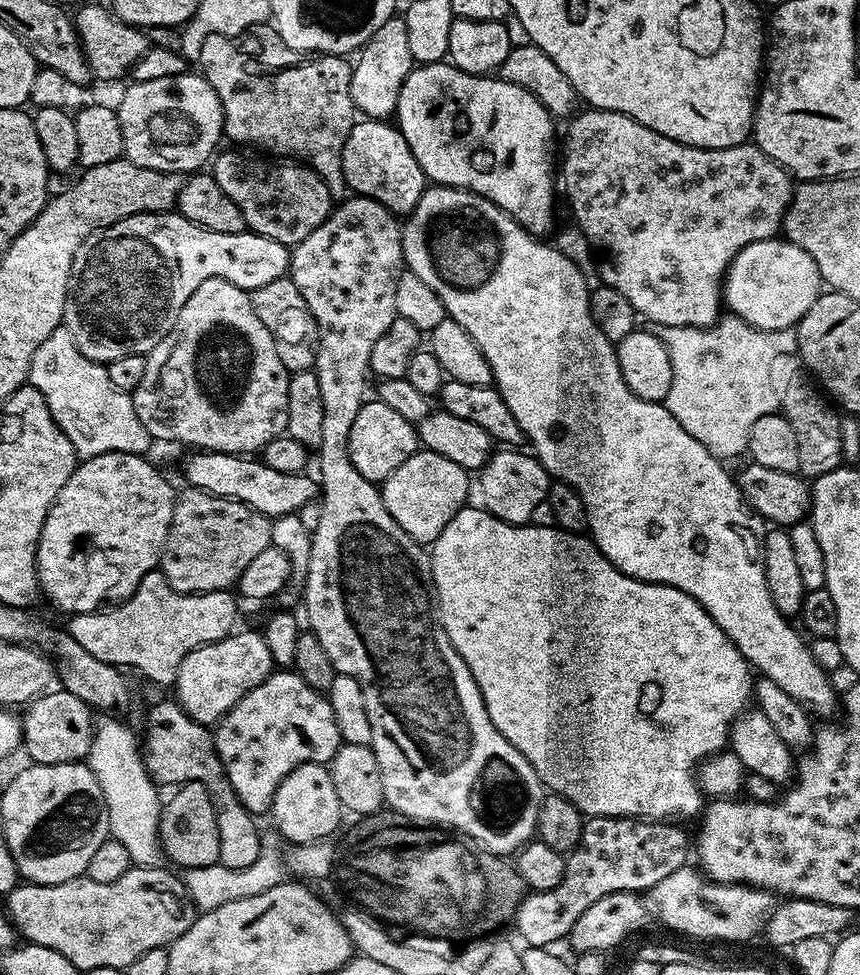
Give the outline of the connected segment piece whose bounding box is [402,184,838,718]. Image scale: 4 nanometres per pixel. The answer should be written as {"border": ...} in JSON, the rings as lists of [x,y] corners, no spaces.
{"border":[[[445,184],[425,187],[422,198],[418,198],[418,206],[407,213],[402,224],[402,250],[404,251],[404,263],[407,271],[413,272],[442,302],[447,319],[458,322],[470,338],[482,350],[486,362],[490,362],[492,371],[492,384],[500,393],[502,402],[510,406],[510,414],[514,414],[518,426],[522,426],[525,441],[530,445],[531,451],[543,468],[548,471],[549,477],[555,478],[561,484],[569,484],[582,498],[588,515],[587,531],[590,539],[597,550],[612,563],[622,574],[626,574],[635,580],[645,580],[651,584],[665,584],[674,586],[690,598],[694,598],[714,618],[714,622],[734,642],[734,646],[744,655],[745,660],[761,677],[770,679],[775,685],[790,694],[795,702],[807,708],[813,717],[828,716],[838,708],[838,693],[830,679],[829,673],[814,662],[814,654],[809,641],[799,631],[791,628],[789,617],[784,616],[778,606],[774,606],[774,598],[770,598],[770,586],[766,586],[766,570],[764,569],[764,533],[766,524],[761,517],[757,516],[748,502],[740,493],[739,483],[727,472],[725,465],[698,442],[698,438],[690,438],[682,426],[678,426],[678,418],[670,414],[663,403],[655,404],[649,400],[638,398],[630,386],[626,386],[626,378],[622,378],[622,370],[618,366],[616,357],[616,345],[613,341],[598,330],[594,318],[590,314],[590,284],[584,281],[580,268],[564,252],[544,244],[543,239],[534,237],[520,225],[506,210],[502,210],[494,202],[482,198],[478,193],[470,191],[469,188],[448,188]]]}

